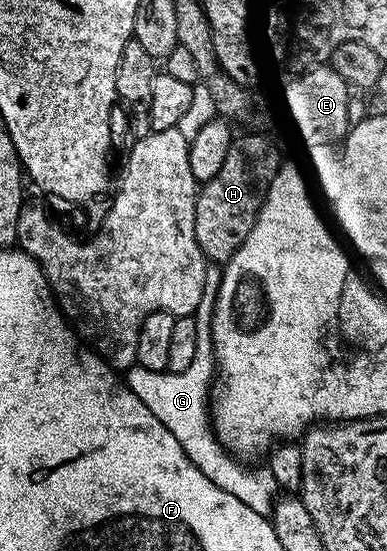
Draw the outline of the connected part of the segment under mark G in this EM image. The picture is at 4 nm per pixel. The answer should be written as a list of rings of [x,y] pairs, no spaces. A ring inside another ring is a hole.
[[[208,264],[205,273],[205,286],[201,291],[201,300],[195,310],[196,323],[196,356],[193,357],[189,369],[184,371],[154,371],[138,365],[128,367],[125,372],[125,382],[139,400],[147,406],[149,413],[181,441],[181,449],[225,493],[233,493],[237,501],[242,501],[253,509],[253,513],[261,513],[270,516],[273,506],[273,483],[266,474],[258,475],[247,467],[242,467],[240,460],[232,455],[230,450],[224,448],[215,435],[215,429],[211,426],[209,418],[209,392],[213,386],[213,380],[217,375],[215,366],[215,350],[212,345],[212,315],[215,308],[215,295],[219,291],[222,279],[222,268],[218,264]]]

